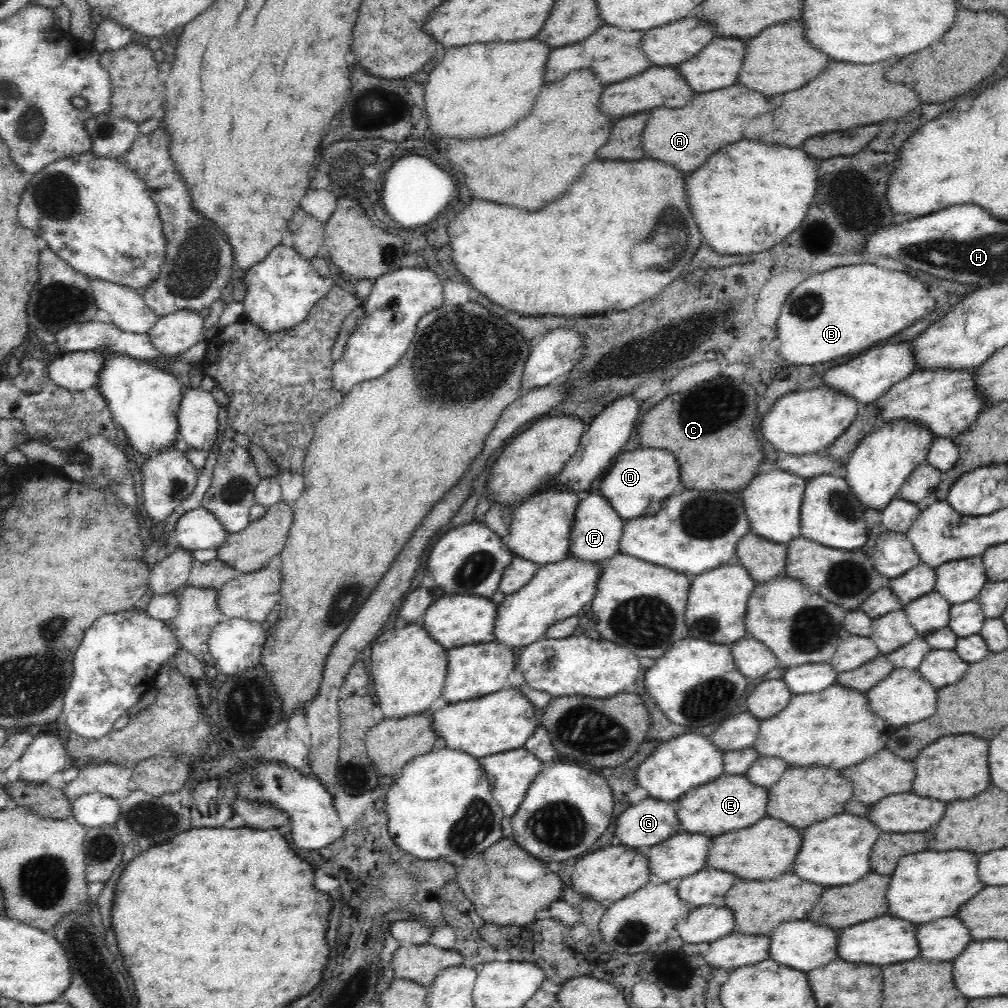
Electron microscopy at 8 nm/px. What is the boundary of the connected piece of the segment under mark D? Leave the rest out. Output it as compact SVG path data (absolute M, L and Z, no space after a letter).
M644 448L626 452L615 458L614 464L595 484L595 488L614 507L614 511L625 522L643 516L643 510L651 502L667 499L674 489L681 484L680 466L677 459L668 450Z

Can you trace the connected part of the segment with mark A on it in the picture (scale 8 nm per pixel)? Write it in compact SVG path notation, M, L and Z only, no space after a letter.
M730 86L716 92L694 94L694 100L684 108L656 108L642 132L642 150L646 156L672 164L682 172L692 172L706 162L710 154L742 140L742 126L758 114L768 112L768 102L760 92L744 86Z

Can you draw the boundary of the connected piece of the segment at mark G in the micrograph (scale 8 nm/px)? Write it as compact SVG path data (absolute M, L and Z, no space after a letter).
M649 796L624 809L614 830L620 845L647 850L682 832L674 804L675 801L661 801Z

